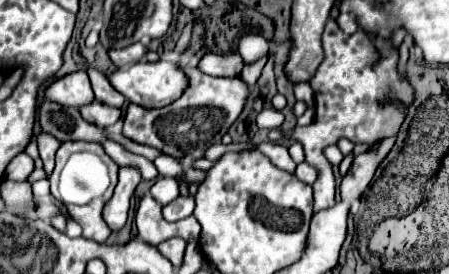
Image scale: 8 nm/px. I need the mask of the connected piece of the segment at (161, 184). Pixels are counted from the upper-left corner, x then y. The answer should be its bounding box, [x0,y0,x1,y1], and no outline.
[151,178,179,204]

